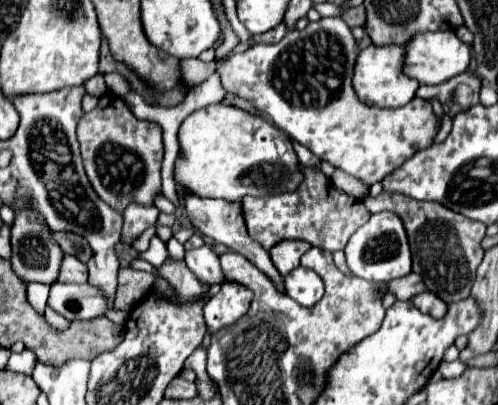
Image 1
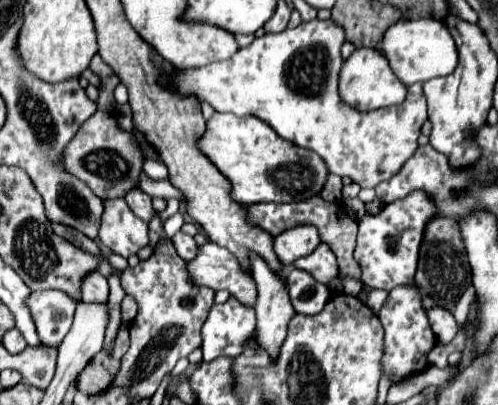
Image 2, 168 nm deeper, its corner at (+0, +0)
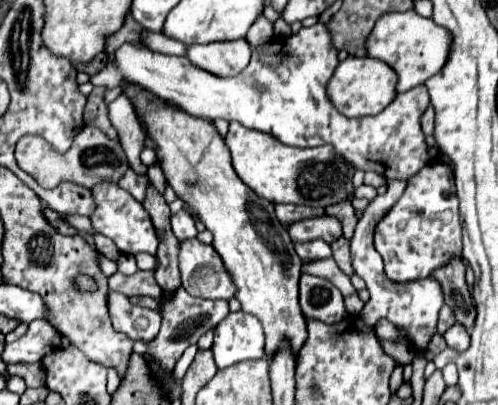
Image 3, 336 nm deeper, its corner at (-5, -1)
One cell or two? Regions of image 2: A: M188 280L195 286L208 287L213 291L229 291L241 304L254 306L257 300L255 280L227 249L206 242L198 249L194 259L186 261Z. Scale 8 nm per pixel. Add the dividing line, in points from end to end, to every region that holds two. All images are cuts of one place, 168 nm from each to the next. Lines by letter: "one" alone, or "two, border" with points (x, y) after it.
A: one

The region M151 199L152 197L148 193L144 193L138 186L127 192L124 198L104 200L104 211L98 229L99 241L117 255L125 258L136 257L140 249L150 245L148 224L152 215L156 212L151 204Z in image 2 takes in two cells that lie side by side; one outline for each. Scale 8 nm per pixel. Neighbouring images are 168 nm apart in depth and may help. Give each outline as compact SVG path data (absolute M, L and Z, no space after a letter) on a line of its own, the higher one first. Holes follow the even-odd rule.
M138 186L127 192L124 199L125 202L127 202L128 207L131 208L131 211L133 211L137 217L140 217L142 221L149 224L152 215L156 212L151 204L152 197L149 196L148 193L144 193L140 186Z
M124 198L106 199L98 239L117 255L136 257L140 249L150 245L148 223L131 211Z

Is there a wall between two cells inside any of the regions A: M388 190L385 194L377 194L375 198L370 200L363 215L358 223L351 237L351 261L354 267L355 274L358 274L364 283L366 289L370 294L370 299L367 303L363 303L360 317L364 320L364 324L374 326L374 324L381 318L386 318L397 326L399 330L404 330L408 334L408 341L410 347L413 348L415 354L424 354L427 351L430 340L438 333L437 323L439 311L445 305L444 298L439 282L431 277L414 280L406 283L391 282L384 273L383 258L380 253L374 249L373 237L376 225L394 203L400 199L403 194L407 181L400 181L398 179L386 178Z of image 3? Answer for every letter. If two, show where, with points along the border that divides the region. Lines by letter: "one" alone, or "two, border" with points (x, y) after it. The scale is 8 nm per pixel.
A: one

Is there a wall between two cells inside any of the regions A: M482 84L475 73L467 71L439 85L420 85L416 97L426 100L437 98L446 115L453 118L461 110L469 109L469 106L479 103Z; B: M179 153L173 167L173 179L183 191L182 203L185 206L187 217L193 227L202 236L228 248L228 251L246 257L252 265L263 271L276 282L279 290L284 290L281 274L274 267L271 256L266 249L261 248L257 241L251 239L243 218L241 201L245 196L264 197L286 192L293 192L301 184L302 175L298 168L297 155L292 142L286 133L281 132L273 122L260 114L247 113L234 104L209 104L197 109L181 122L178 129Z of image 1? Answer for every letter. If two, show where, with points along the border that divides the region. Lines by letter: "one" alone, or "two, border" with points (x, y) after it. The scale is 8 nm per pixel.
A: one
B: two, border (185, 193), (225, 198), (232, 201), (238, 200), (240, 202)

